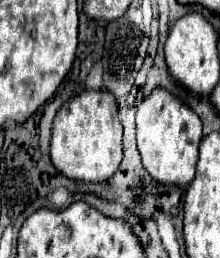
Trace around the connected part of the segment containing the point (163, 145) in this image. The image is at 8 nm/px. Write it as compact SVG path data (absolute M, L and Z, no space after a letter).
M156 88L138 106L136 126L138 150L142 154L142 164L148 174L162 184L188 188L188 184L194 180L198 146L202 140L202 122L198 114L190 106L180 102L176 96L172 96L168 90Z

